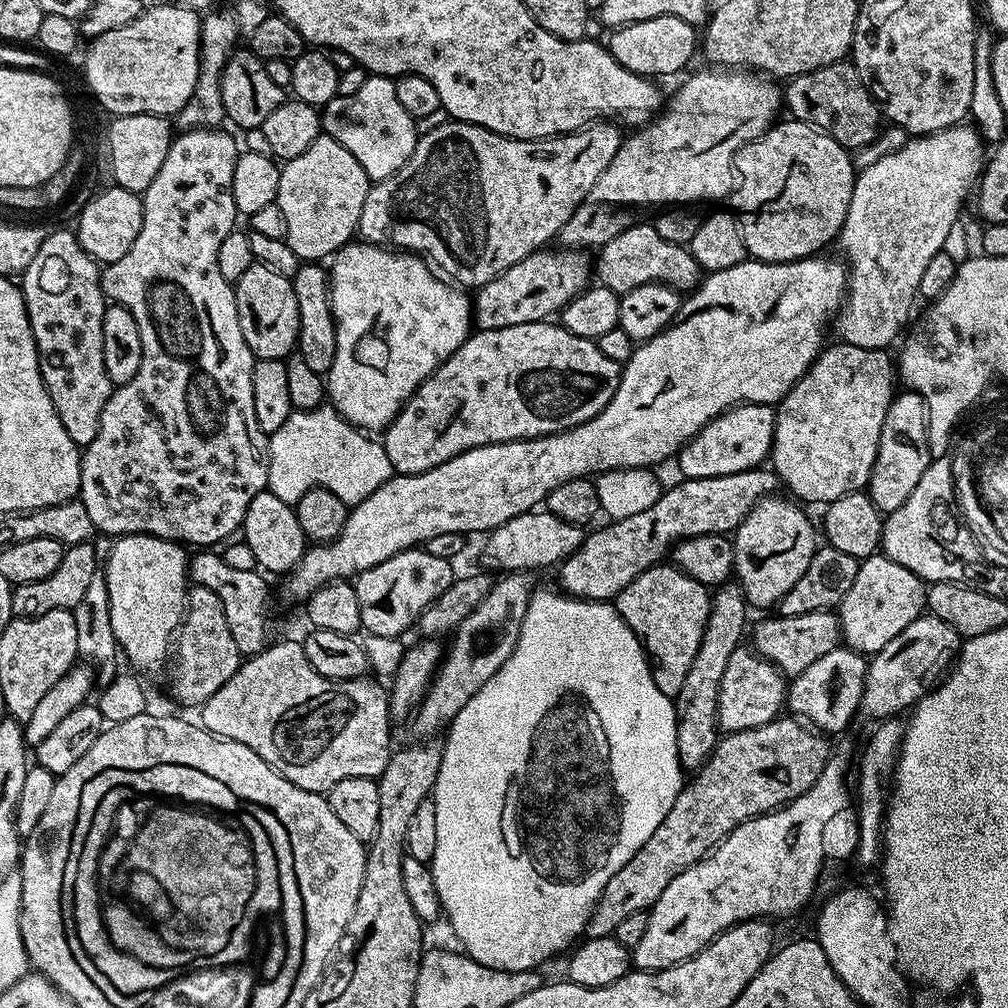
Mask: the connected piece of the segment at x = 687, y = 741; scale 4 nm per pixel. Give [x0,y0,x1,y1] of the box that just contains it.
[674,582,747,769]

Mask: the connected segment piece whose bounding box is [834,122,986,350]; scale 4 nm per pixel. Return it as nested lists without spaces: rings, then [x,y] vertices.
[[[961,122],[953,126],[953,128],[931,132],[928,136],[912,136],[911,138],[905,139],[904,145],[901,148],[897,148],[895,152],[887,152],[885,156],[878,157],[874,163],[865,165],[859,169],[856,185],[854,186],[854,194],[850,198],[850,210],[846,214],[846,222],[842,226],[838,237],[838,245],[840,244],[841,250],[844,251],[845,257],[843,256],[843,259],[846,261],[848,271],[846,276],[846,299],[834,320],[834,328],[836,324],[836,332],[840,335],[837,337],[843,343],[849,344],[850,346],[884,350],[889,347],[887,344],[895,342],[896,335],[903,330],[904,323],[908,320],[908,311],[912,308],[912,299],[917,299],[918,289],[922,282],[922,274],[926,270],[926,265],[930,263],[930,258],[934,258],[934,254],[944,251],[946,234],[950,234],[950,230],[961,219],[960,207],[963,206],[964,199],[968,196],[968,191],[970,191],[970,196],[973,189],[977,187],[982,175],[982,169],[986,164],[984,147],[986,147],[986,144],[979,131],[975,127]]]

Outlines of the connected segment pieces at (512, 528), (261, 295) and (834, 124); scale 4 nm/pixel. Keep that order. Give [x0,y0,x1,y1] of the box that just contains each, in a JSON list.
[[480,510,585,573],[234,262,300,361],[782,62,882,150]]

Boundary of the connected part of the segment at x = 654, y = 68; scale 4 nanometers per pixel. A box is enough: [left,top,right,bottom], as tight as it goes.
[606,16,698,78]

